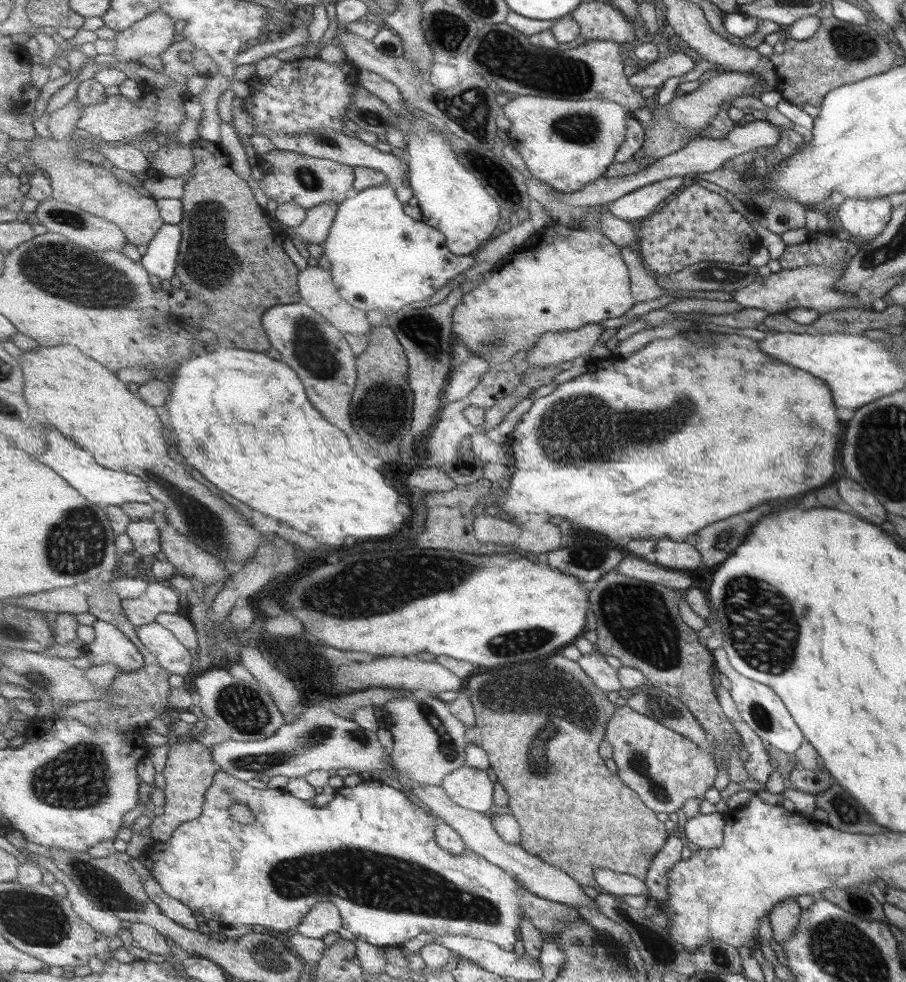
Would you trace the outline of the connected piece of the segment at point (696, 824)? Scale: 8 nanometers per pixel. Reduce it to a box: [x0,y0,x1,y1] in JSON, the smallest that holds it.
[684,811,725,850]

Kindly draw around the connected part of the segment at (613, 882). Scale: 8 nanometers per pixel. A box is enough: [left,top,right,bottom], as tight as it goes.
[595,868,648,897]

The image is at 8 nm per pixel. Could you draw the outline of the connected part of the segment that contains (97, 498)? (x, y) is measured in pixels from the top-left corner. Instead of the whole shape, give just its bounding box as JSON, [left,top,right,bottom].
[41,426,156,506]

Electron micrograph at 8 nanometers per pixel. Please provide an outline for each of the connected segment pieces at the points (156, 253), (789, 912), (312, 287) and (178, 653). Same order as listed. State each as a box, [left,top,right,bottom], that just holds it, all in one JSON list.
[[141,223,182,280],[768,898,801,945],[298,261,372,335],[137,622,195,677]]

